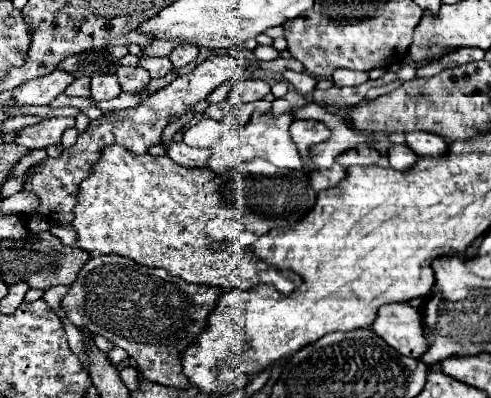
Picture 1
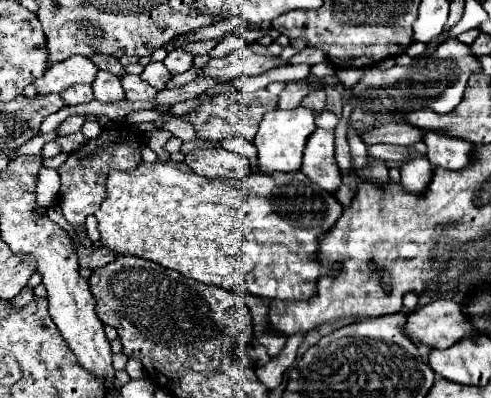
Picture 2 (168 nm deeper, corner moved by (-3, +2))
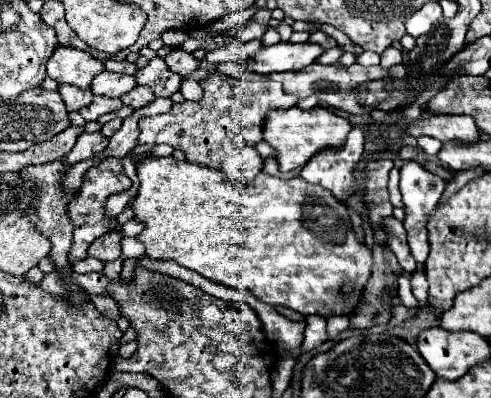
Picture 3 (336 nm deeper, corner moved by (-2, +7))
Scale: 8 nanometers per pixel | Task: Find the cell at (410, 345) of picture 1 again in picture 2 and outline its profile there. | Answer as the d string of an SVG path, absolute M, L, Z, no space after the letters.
M435 300L419 310L407 310L403 332L411 342L419 342L429 350L449 348L459 338L471 334L471 326L459 308L457 302Z

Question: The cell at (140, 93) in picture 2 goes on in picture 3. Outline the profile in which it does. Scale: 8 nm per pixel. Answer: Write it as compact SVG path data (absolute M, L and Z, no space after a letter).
M136 85L130 93L122 95L120 101L132 109L140 109L140 107L146 107L154 101L154 93L150 93L150 89L144 89L140 85Z

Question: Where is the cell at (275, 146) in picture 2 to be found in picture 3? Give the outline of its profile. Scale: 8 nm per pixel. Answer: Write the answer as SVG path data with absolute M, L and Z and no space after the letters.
M290 107L284 111L276 109L268 113L264 125L264 139L278 151L280 171L292 171L306 165L306 161L310 161L314 153L320 153L324 149L342 149L350 129L352 129L350 121L336 115L330 109L314 107L310 111L302 111L300 107Z

